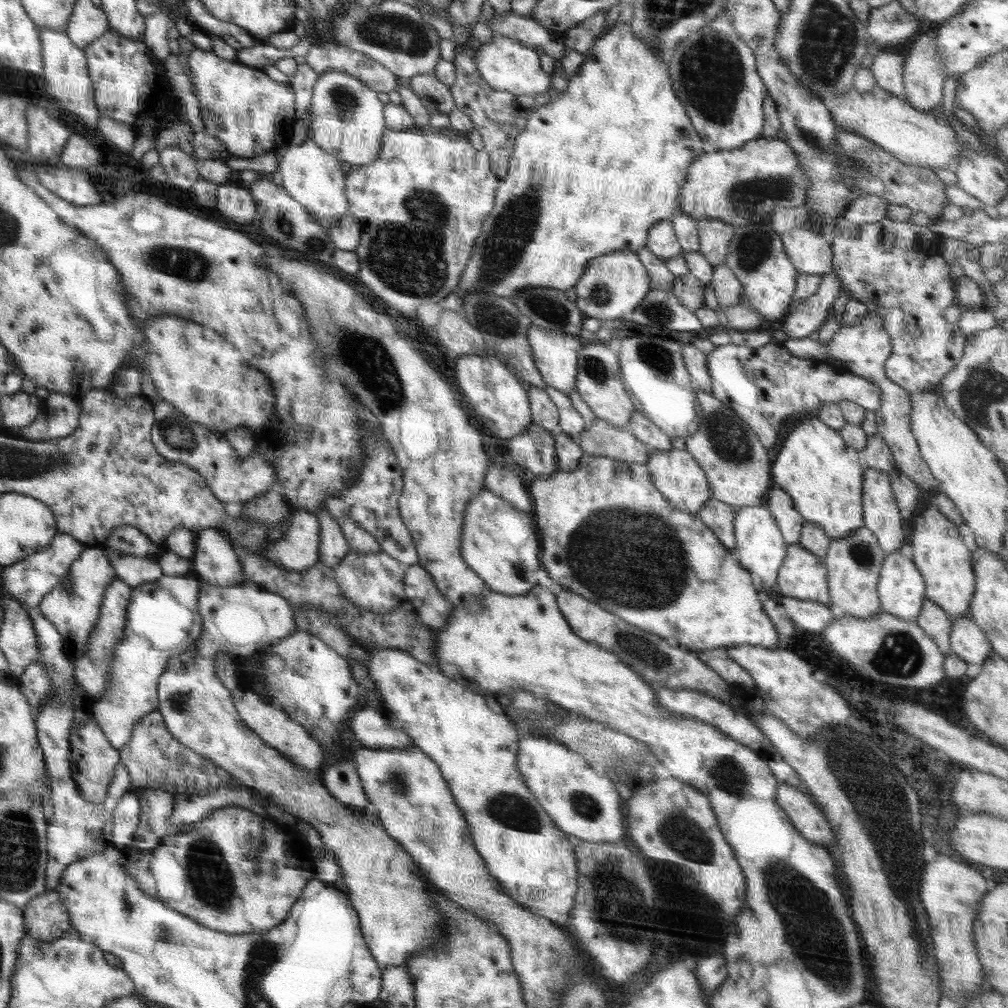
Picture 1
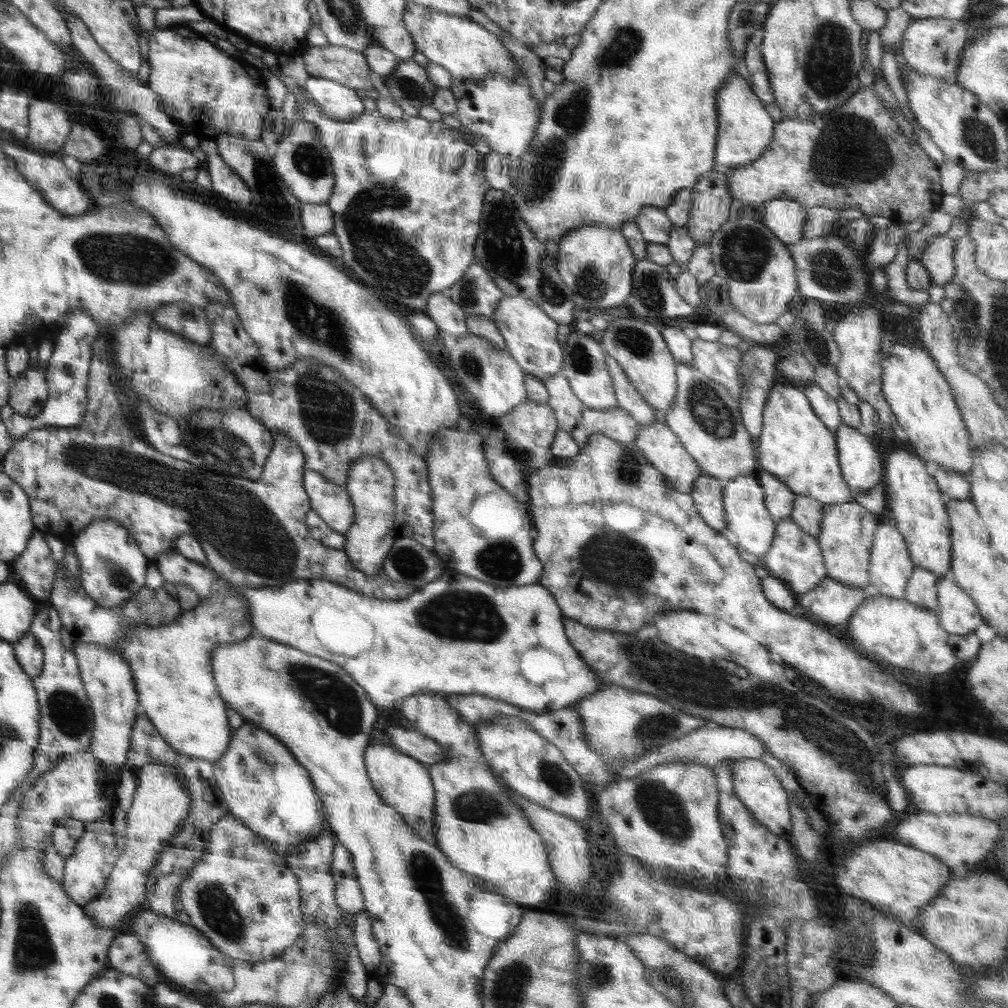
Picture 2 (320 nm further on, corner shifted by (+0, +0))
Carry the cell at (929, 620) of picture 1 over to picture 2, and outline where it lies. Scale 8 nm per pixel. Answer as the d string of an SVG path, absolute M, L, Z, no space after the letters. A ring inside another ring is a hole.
M914 565L904 599L923 609L936 610L938 606L937 576L927 568Z

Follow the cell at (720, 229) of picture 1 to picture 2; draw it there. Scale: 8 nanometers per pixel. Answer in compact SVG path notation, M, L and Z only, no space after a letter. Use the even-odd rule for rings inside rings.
M705 172L693 186L690 216L685 224L696 244L709 246L713 234L730 220L731 204L726 174Z

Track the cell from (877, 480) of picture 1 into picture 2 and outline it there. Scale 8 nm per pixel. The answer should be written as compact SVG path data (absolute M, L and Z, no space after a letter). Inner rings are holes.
M842 424L835 433L842 477L856 496L883 481L885 470L872 438Z

